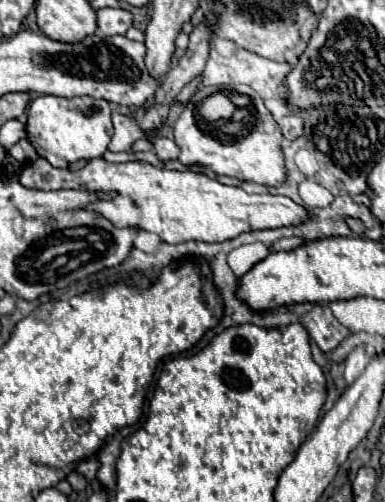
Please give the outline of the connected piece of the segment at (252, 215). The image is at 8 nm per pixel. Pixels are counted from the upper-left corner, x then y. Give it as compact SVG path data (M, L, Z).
M39 157L27 163L17 179L31 189L55 191L55 189L85 189L85 191L117 191L119 197L111 201L95 201L89 205L91 211L101 213L115 227L139 227L143 231L157 233L165 243L183 243L189 239L219 243L237 237L245 231L275 229L301 225L307 221L309 211L283 195L249 195L241 187L221 185L207 175L195 171L169 171L157 169L151 163L129 161L129 163L107 163L105 159L93 159L79 171L57 169L47 159Z

